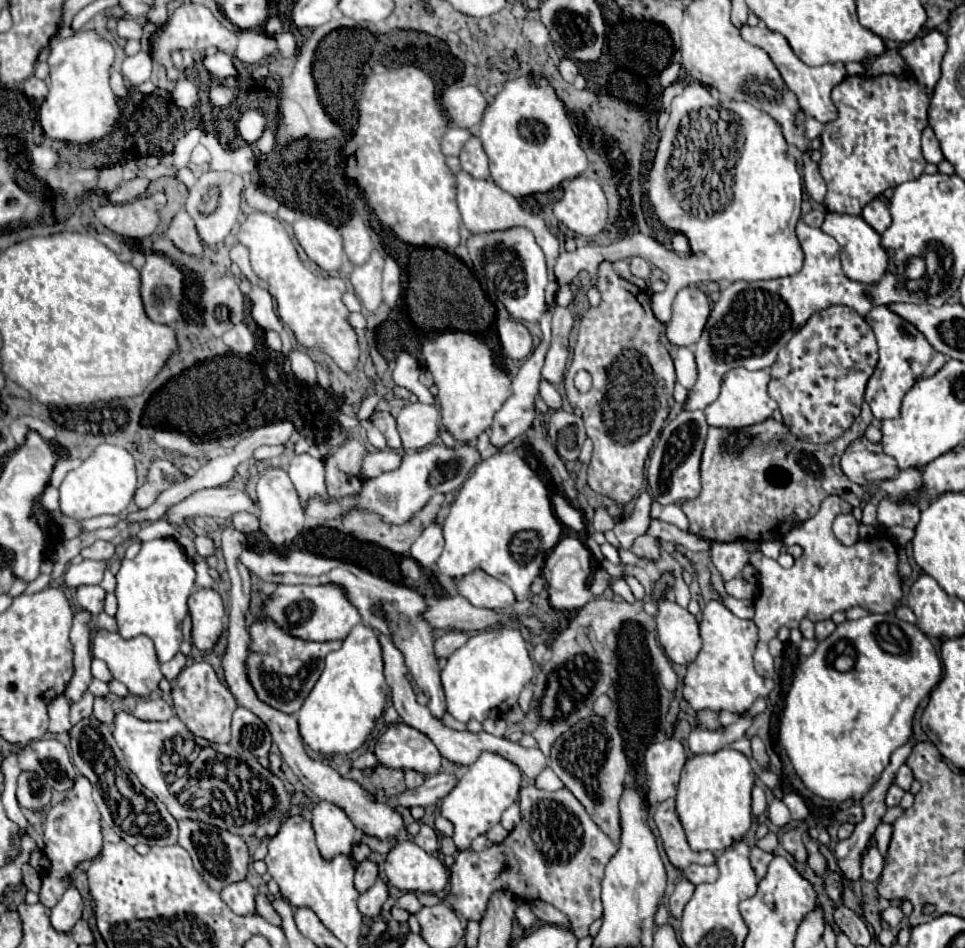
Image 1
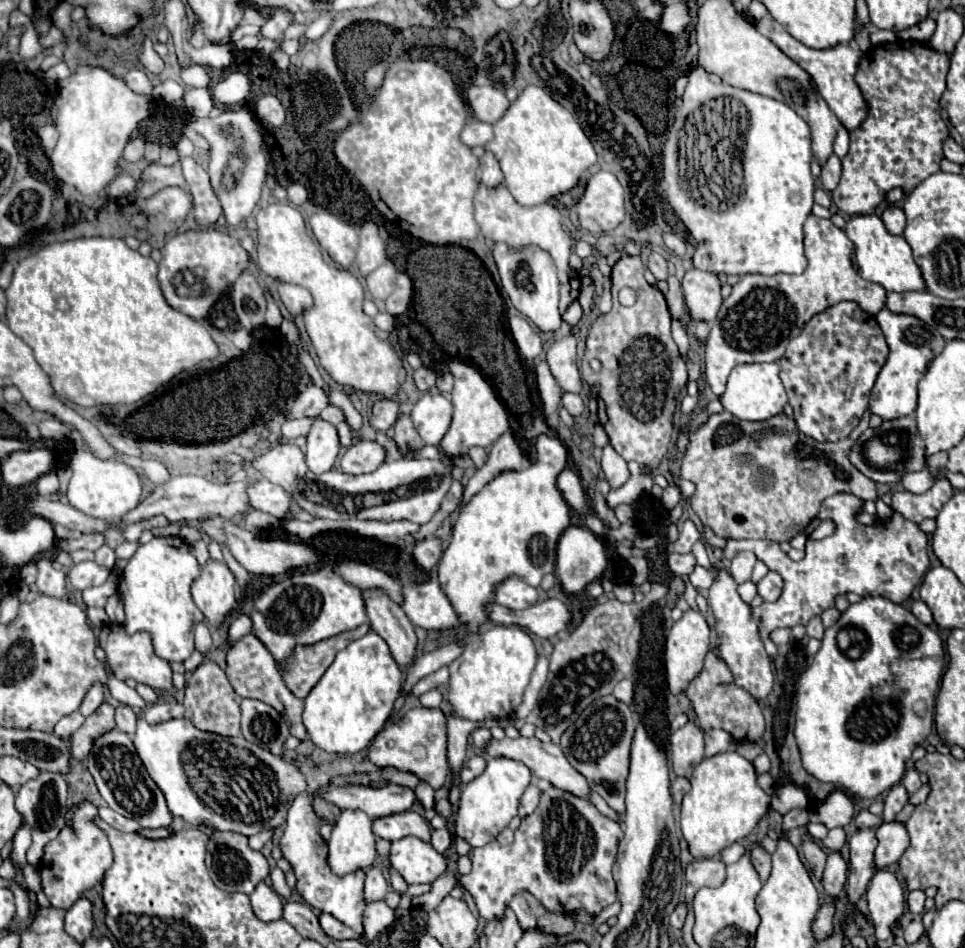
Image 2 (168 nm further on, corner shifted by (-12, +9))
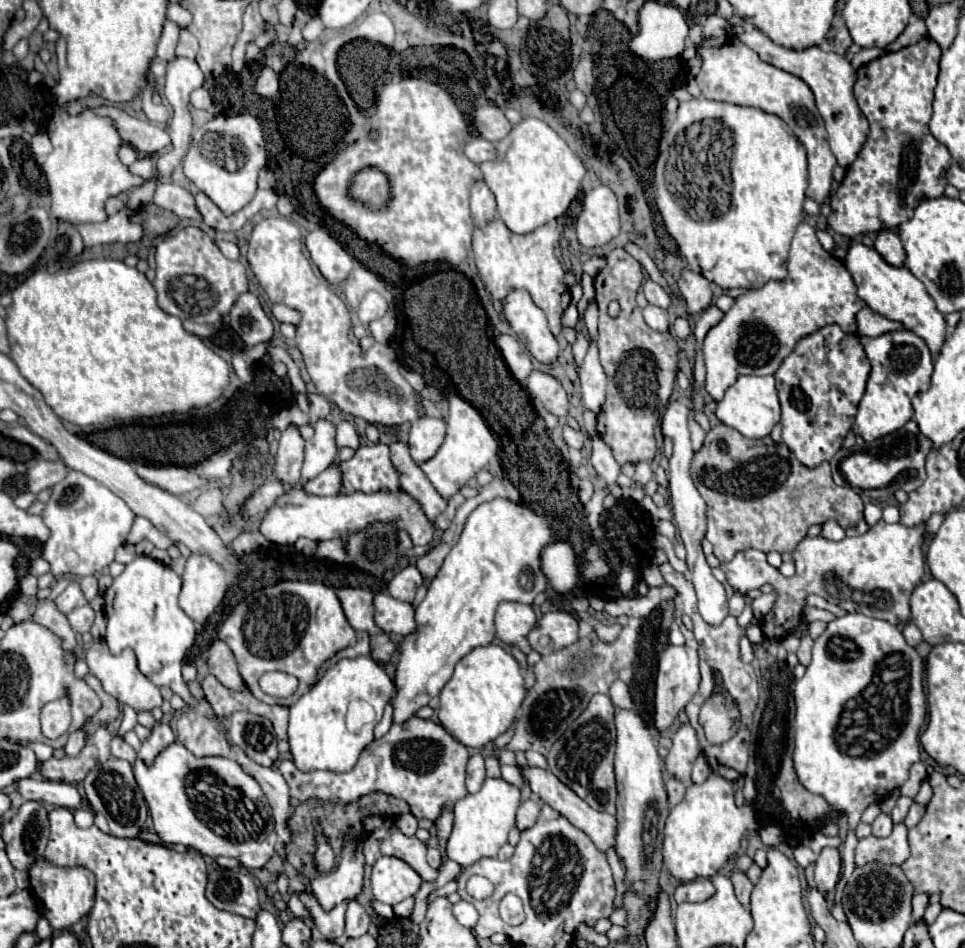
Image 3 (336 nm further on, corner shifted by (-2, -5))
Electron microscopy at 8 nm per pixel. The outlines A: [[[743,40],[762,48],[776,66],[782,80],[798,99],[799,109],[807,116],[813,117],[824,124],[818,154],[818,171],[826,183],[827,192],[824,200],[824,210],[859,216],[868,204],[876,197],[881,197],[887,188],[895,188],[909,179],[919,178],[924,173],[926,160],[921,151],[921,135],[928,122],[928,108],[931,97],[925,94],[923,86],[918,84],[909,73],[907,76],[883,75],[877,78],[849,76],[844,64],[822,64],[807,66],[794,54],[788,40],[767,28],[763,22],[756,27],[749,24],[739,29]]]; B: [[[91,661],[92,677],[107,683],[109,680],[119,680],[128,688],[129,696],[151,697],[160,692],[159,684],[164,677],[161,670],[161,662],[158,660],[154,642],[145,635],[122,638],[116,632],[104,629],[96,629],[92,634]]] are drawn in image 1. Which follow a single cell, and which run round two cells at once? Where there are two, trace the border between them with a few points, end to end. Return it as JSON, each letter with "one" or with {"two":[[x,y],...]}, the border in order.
{"A":{"two":[[846,74],[830,93],[830,99],[836,110],[836,116],[823,123]]},"B":{"two":[[93,658],[98,657],[106,665],[113,678]]}}

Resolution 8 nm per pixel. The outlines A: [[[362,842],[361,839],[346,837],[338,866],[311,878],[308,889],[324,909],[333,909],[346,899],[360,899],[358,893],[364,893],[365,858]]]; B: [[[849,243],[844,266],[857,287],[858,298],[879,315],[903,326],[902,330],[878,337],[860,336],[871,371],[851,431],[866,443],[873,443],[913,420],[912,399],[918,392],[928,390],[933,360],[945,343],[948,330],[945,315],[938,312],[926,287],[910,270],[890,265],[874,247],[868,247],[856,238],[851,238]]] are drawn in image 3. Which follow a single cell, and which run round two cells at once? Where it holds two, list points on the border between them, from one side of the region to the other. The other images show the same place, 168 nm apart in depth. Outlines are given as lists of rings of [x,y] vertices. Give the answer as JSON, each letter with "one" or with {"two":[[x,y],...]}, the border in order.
{"A":"one","B":{"two":[[903,328],[905,327],[917,334],[925,342],[933,357]]}}

